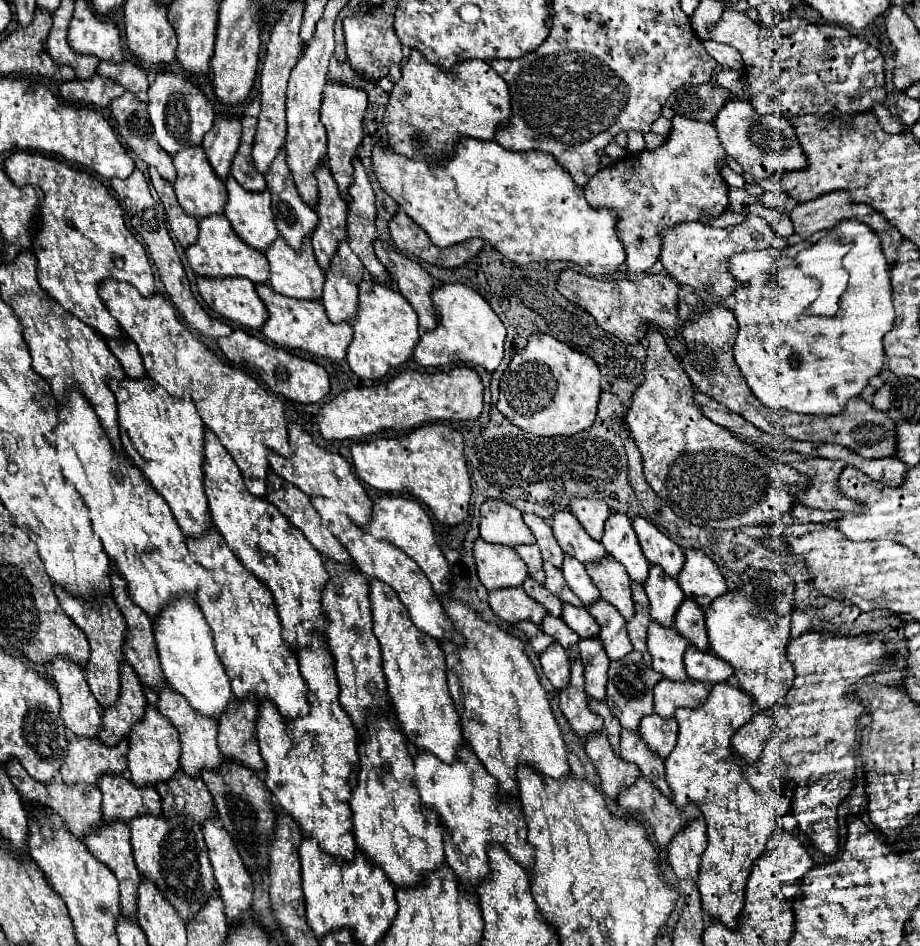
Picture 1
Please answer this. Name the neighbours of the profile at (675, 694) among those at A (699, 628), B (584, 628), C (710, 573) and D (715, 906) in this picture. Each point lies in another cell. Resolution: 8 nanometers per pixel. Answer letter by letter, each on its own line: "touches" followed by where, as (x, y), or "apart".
A: apart
B: apart
C: apart
D: touches (693, 707)

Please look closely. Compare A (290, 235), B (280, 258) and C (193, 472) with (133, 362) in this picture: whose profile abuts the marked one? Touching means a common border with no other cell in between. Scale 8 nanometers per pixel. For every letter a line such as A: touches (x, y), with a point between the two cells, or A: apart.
A: apart
B: apart
C: touches (136, 379)

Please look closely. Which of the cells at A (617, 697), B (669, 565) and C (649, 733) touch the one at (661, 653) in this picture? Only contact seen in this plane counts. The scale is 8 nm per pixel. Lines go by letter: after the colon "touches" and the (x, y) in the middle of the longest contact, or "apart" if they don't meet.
A: touches (657, 671)
B: apart
C: apart

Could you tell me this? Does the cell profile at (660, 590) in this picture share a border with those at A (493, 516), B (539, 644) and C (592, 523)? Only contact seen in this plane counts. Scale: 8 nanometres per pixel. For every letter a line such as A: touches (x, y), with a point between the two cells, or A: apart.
A: apart
B: apart
C: apart

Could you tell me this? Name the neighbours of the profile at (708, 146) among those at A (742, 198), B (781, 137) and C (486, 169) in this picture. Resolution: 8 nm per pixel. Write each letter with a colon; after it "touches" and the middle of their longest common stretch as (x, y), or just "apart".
A: touches (728, 197)
B: touches (719, 138)
C: touches (616, 222)

